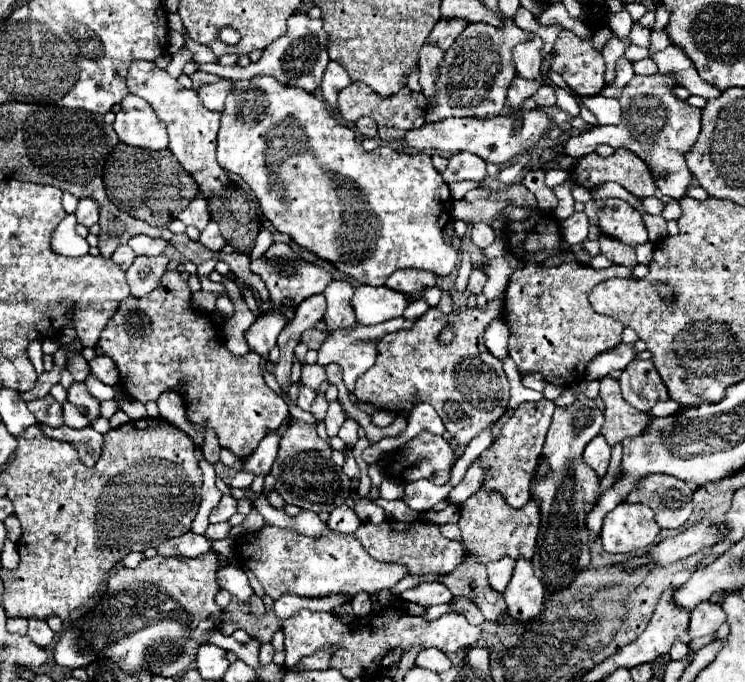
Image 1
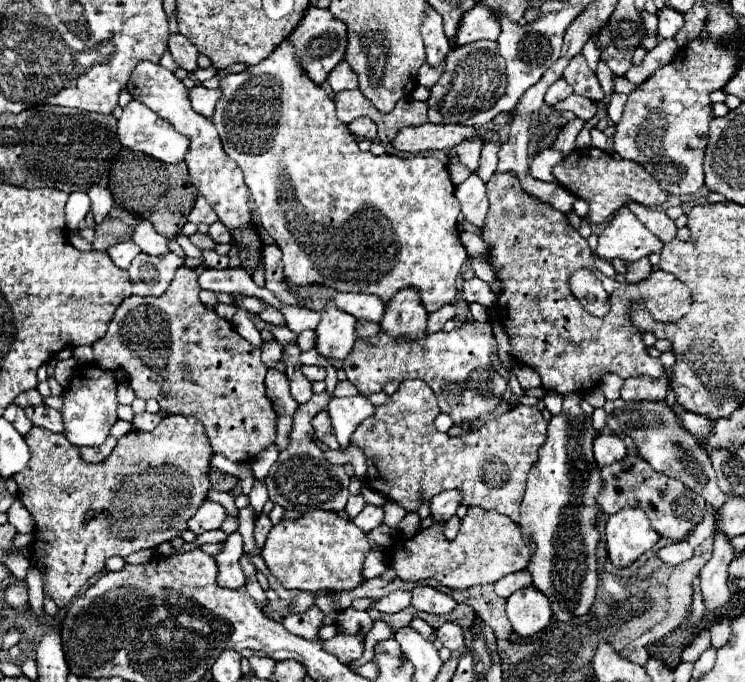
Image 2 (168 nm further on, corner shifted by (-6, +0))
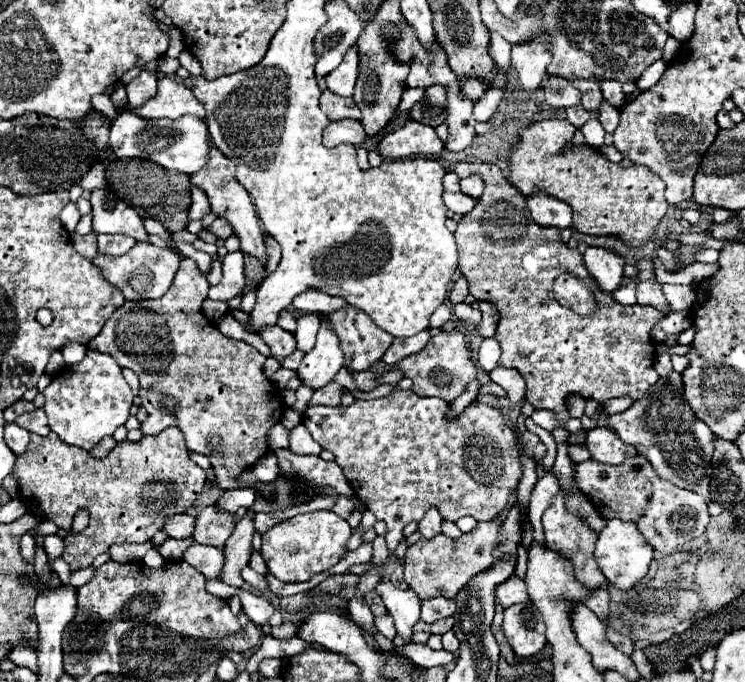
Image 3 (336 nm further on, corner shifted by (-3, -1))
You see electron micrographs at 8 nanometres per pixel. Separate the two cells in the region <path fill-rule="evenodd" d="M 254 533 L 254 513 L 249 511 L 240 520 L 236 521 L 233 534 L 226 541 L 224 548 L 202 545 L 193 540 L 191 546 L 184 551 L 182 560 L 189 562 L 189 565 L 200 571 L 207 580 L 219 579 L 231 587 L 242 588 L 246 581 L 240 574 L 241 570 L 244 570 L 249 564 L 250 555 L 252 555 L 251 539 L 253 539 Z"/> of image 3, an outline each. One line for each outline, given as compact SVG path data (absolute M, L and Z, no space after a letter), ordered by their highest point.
M249 511L236 521L233 534L224 545L225 562L219 576L223 583L231 587L243 587L246 581L240 574L249 564L254 533L254 513Z
M193 540L191 546L184 551L182 560L189 562L207 580L217 580L225 562L224 548L202 545Z

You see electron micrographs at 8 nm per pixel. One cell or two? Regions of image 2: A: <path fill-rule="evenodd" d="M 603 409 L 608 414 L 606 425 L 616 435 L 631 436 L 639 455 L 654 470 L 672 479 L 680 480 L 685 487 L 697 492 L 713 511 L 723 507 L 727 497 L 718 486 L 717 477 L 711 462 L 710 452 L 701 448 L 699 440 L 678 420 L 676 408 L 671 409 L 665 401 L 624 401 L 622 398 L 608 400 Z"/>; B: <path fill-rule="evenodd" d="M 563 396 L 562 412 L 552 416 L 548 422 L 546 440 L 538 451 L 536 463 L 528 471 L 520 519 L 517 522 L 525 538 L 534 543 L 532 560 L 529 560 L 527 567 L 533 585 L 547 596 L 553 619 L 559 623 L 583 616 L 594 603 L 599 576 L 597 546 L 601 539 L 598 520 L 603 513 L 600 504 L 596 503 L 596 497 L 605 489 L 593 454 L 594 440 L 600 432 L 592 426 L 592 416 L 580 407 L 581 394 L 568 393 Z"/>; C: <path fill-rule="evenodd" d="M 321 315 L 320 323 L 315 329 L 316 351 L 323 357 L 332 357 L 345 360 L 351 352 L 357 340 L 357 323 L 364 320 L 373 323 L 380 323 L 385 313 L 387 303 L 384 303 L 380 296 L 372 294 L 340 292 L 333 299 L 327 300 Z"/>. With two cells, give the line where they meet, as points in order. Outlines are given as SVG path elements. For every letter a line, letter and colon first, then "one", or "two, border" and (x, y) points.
A: one
B: one
C: two, border (333, 299), (332, 301), (338, 308), (351, 313), (358, 320)

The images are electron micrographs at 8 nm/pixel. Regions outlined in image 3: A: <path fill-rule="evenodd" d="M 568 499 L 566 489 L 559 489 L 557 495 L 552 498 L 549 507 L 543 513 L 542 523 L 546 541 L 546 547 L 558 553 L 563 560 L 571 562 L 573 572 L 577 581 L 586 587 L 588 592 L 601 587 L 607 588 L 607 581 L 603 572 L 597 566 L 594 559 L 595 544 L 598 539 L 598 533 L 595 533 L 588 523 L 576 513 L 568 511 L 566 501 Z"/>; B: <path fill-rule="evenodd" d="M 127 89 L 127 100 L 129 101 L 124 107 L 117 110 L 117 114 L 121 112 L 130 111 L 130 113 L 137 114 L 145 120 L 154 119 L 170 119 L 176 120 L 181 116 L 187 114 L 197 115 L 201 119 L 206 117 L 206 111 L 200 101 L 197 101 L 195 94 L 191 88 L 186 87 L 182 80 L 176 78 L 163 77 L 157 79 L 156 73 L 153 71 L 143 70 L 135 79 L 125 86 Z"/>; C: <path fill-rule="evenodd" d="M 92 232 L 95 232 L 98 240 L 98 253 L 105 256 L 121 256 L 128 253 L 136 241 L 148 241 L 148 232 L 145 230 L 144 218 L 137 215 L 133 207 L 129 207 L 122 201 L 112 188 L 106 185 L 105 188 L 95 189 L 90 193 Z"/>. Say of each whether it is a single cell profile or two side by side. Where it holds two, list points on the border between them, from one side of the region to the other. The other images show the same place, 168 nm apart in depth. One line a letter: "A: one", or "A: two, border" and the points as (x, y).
A: one
B: two, border (158, 80), (153, 96), (150, 96), (139, 106), (133, 106), (128, 103)
C: two, border (96, 234), (121, 233), (129, 235), (136, 240)

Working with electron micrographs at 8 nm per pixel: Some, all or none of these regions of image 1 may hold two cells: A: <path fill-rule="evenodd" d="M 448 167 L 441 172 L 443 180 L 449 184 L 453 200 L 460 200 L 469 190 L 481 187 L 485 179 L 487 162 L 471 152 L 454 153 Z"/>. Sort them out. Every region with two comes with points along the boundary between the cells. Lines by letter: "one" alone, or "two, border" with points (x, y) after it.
A: two, border (481, 184), (473, 180), (459, 180), (453, 181), (449, 185)

